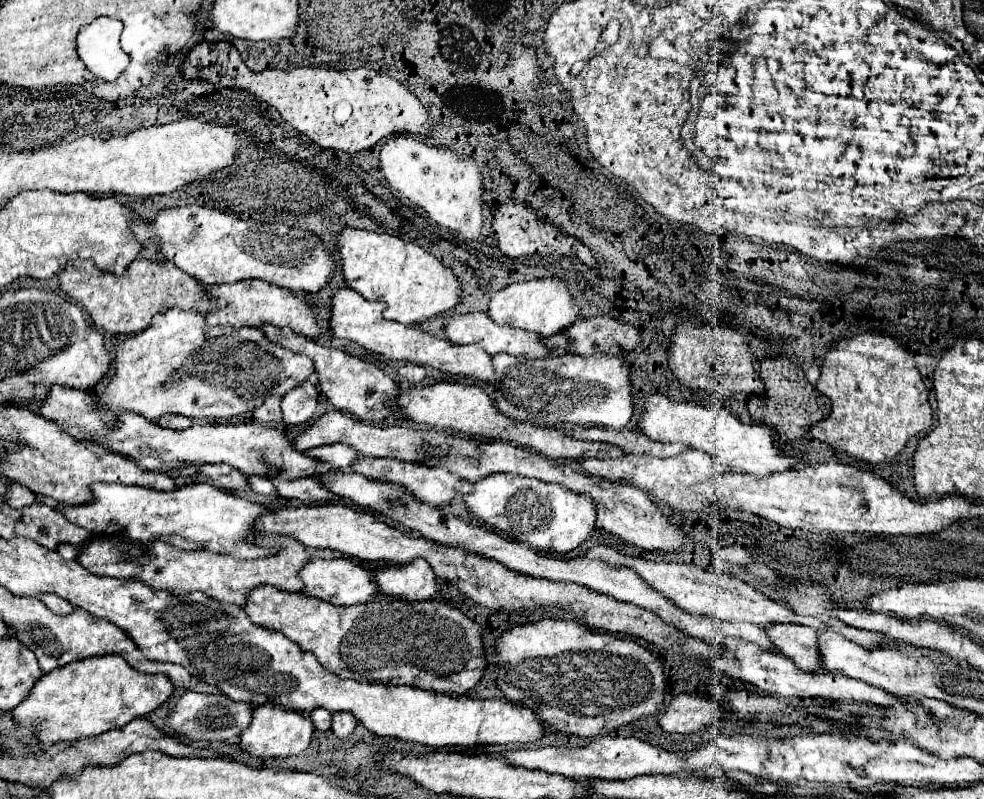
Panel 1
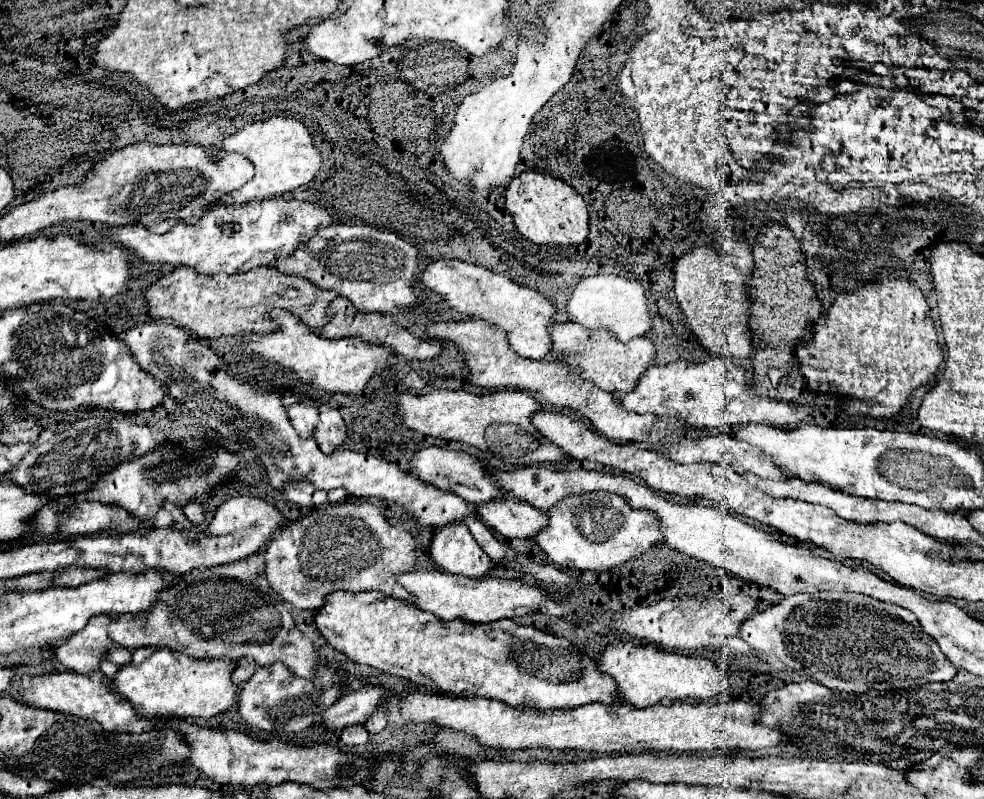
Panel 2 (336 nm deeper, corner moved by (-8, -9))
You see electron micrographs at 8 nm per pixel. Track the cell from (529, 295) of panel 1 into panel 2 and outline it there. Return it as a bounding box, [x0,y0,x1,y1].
[567,276,649,342]

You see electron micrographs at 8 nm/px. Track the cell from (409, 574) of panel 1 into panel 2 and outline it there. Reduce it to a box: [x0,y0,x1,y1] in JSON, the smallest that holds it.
[429,524,493,578]

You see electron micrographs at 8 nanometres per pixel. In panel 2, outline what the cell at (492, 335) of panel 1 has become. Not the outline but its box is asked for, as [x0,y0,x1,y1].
[545,322,655,392]

